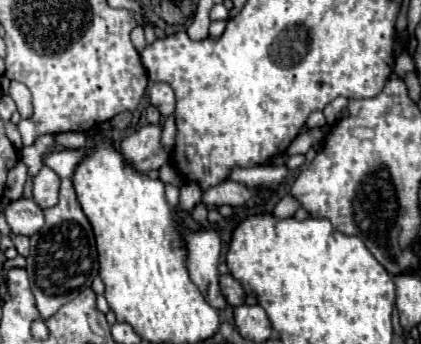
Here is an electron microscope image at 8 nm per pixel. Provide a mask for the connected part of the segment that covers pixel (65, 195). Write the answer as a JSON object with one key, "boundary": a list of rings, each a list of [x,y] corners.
{"boundary":[[[62,179],[60,183],[60,201],[54,207],[44,209],[44,227],[30,237],[30,255],[26,257],[28,265],[26,271],[30,275],[30,283],[32,283],[32,293],[36,297],[36,307],[42,315],[42,319],[54,315],[64,303],[72,301],[74,297],[78,297],[78,293],[86,287],[92,285],[92,279],[98,275],[98,255],[96,255],[96,243],[94,243],[94,233],[90,227],[90,221],[86,219],[78,199],[76,199],[76,191],[72,185],[72,179]]]}

